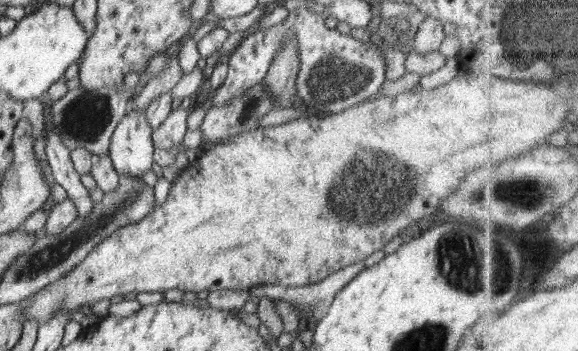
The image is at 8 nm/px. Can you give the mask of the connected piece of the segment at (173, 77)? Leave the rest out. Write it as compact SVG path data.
M174 49L168 59L166 70L147 82L143 90L130 103L129 110L132 108L132 111L145 112L154 99L157 99L162 93L169 92L183 75L176 49Z

